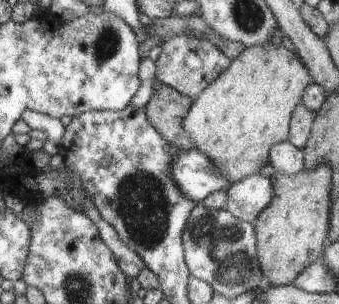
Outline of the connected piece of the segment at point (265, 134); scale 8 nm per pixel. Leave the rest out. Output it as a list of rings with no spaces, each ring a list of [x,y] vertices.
[[[269,40],[261,46],[246,47],[237,58],[231,60],[229,68],[193,101],[181,126],[185,134],[191,138],[195,149],[207,154],[215,168],[235,183],[269,167],[273,144],[288,141],[293,110],[297,108],[297,104],[302,103],[303,94],[311,84],[315,82],[301,58],[297,56],[297,52],[285,48],[282,42],[275,46],[273,40]]]

